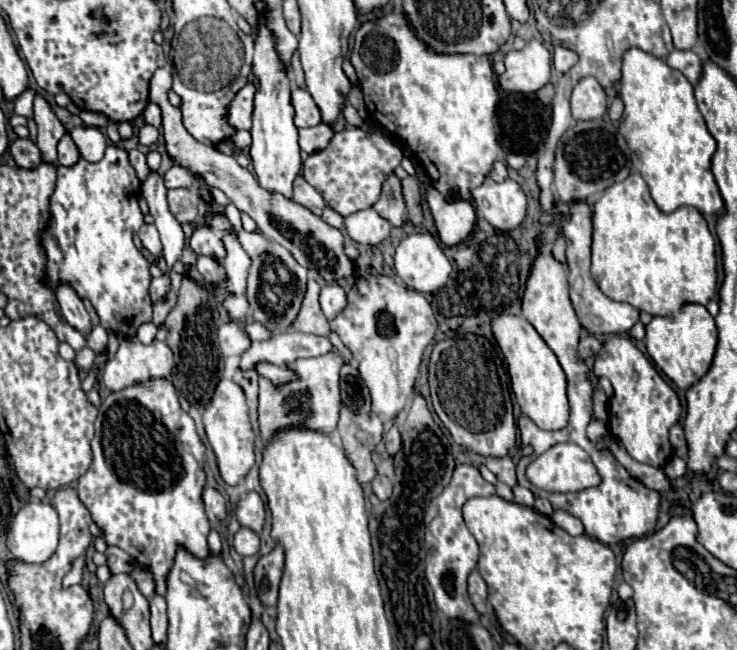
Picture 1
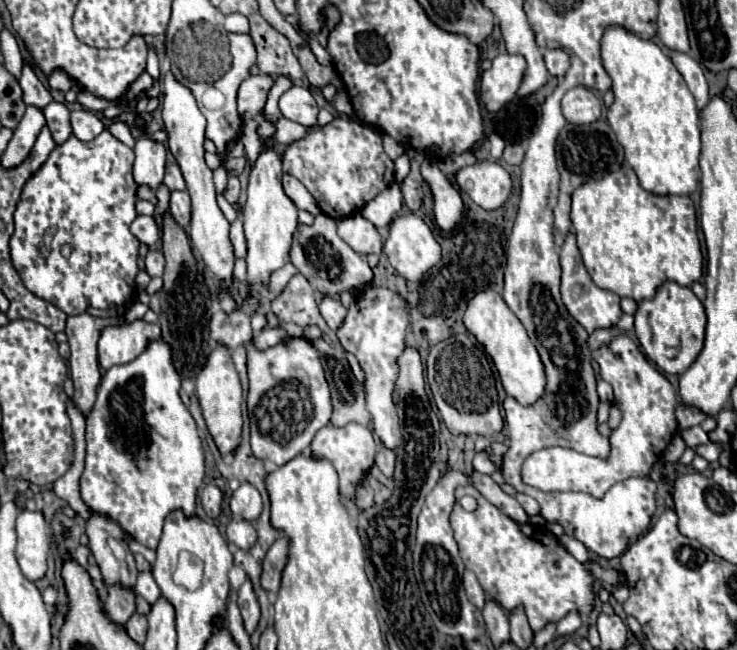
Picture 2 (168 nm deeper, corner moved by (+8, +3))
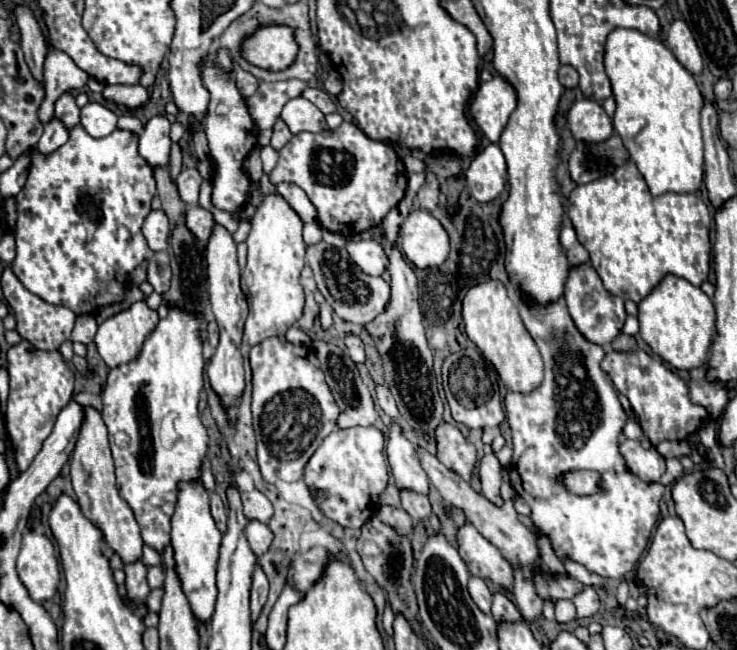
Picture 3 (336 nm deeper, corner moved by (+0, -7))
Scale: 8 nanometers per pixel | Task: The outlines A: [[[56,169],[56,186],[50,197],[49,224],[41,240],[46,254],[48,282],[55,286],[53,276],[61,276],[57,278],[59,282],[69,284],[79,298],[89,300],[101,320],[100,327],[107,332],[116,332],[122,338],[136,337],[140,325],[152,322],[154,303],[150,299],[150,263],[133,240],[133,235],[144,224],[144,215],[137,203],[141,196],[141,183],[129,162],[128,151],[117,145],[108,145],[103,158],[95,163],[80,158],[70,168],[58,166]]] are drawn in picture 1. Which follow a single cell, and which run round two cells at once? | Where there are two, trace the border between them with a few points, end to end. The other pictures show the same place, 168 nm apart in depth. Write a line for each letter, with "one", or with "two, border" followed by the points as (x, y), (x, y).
A: one

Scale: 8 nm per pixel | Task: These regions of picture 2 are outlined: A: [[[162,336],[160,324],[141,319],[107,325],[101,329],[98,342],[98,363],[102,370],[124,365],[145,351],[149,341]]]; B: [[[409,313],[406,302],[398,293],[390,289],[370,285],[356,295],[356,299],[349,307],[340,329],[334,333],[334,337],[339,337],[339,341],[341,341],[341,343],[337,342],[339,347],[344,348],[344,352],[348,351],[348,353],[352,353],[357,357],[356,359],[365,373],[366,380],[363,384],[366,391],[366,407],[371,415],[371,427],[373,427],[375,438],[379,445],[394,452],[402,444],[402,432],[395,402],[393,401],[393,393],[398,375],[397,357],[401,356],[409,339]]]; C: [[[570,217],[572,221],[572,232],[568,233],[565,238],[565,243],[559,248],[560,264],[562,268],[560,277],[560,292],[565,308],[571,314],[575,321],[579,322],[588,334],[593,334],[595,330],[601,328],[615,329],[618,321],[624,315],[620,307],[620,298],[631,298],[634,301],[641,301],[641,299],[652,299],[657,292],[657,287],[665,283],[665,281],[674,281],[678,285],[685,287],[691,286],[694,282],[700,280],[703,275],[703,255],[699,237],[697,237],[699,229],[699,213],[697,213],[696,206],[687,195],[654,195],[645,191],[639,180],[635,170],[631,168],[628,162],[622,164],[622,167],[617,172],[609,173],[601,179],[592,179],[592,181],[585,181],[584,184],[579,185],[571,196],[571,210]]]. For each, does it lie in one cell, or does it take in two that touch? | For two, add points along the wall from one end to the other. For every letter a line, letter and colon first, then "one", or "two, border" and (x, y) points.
A: one
B: one
C: two, border (573, 231), (576, 247), (590, 278), (600, 288), (611, 290), (619, 298)

